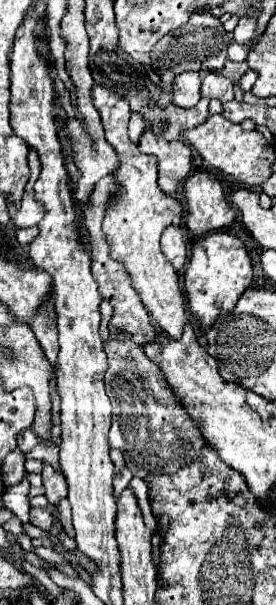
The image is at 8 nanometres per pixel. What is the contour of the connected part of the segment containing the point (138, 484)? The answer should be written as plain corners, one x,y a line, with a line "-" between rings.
134,476
130,481
128,488
133,492
137,499
138,505
143,515
144,523
146,526
148,526
148,528
150,528
150,530
152,530
152,532
154,532
154,530
156,530
156,528
154,528
156,520
154,520
154,516
148,502
149,490
146,483
144,480

